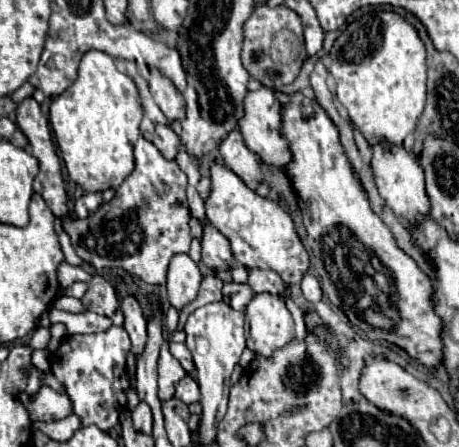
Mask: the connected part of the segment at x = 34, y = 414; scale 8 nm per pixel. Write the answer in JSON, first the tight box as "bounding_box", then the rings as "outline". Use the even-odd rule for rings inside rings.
{"bounding_box":[19,386,73,422],"outline":[[[41,386],[35,396],[29,396],[27,392],[21,392],[19,400],[27,408],[29,418],[33,422],[37,422],[37,420],[55,422],[55,420],[67,418],[73,412],[69,396],[59,394],[59,392],[51,390],[49,386]]]}

